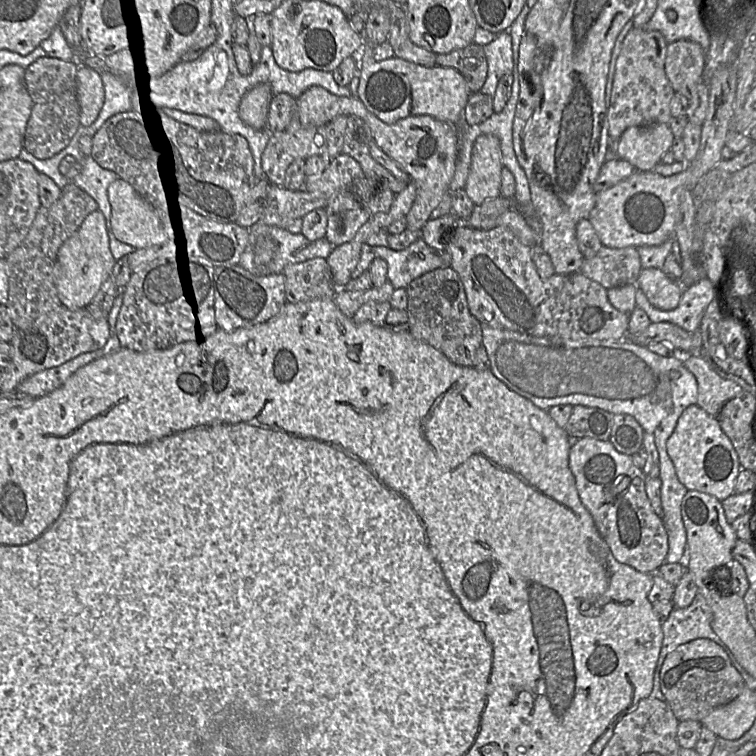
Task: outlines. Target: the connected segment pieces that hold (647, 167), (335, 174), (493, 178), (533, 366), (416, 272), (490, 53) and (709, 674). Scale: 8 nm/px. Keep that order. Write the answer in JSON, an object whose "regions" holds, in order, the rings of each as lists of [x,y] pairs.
{"regions":[[[[654,123],[644,126],[628,127],[614,142],[614,153],[619,158],[628,161],[636,170],[650,171],[659,163],[662,155],[670,150],[674,139],[668,124]]],[[[340,154],[332,159],[330,165],[319,175],[307,177],[304,190],[320,192],[327,196],[327,228],[325,238],[334,246],[350,242],[357,231],[373,215],[357,201],[349,191],[349,185],[355,178],[365,177],[360,164],[351,156]]],[[[488,134],[479,136],[472,149],[465,185],[466,193],[475,205],[500,196],[502,169],[499,139]]],[[[480,324],[483,331],[482,345],[487,351],[494,376],[510,390],[530,400],[541,410],[547,411],[557,405],[581,405],[595,407],[613,415],[631,415],[646,433],[654,436],[659,455],[660,499],[663,511],[662,521],[668,535],[667,563],[679,563],[684,558],[687,534],[681,517],[681,501],[688,491],[678,480],[666,443],[673,433],[683,411],[697,403],[698,385],[695,376],[675,357],[663,357],[626,340],[572,341],[560,338],[541,338],[520,332],[496,329]]],[[[422,237],[404,250],[396,251],[388,246],[370,246],[363,243],[358,264],[351,274],[355,279],[368,270],[375,259],[386,261],[387,281],[394,289],[406,288],[411,281],[440,267],[445,261],[440,252],[426,244]]],[[[504,31],[497,34],[496,38],[487,45],[483,46],[483,48],[487,60],[488,69],[485,83],[479,92],[493,97],[499,80],[504,75],[511,74],[513,71],[512,38],[509,31]]],[[[707,638],[679,645],[665,657],[660,669],[661,692],[679,722],[700,722],[714,708],[733,701],[745,687],[742,676],[726,652]]]]}

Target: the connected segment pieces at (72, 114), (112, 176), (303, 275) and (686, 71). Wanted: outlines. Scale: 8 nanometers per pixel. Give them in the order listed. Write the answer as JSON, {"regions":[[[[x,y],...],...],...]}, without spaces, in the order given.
{"regions":[[[[41,57],[25,69],[24,84],[32,100],[32,109],[27,122],[23,149],[40,160],[50,159],[69,144],[80,127],[80,106],[77,99],[76,74],[80,65],[76,62]]],[[[90,155],[84,157],[80,166],[82,167],[80,174],[71,183],[84,190],[97,202],[98,211],[105,216],[109,230],[111,205],[107,189],[119,177],[115,172],[102,168]]],[[[317,257],[289,264],[283,273],[288,303],[334,298],[336,286],[326,258]]],[[[677,40],[667,46],[664,69],[671,87],[688,99],[685,116],[702,125],[709,102],[709,85],[703,80],[704,50],[690,40]]]]}

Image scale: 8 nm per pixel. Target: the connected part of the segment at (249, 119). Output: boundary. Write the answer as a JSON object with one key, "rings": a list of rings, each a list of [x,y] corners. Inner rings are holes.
{"rings":[[[268,83],[258,84],[250,89],[239,104],[242,121],[256,130],[266,129],[269,104],[273,96]]]}

